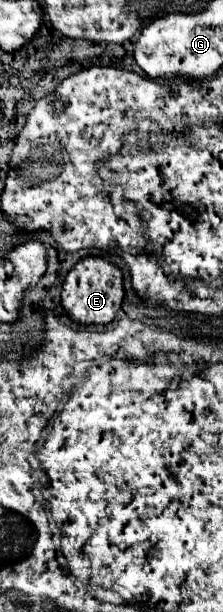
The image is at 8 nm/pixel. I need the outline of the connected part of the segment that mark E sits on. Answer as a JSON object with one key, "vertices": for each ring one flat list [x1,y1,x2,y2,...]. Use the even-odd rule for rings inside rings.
{"vertices":[[84,258,74,266,72,272,68,272,60,302,64,310,68,312,70,320,74,320,76,324,80,326,104,324,106,326,116,318,122,298,124,298,122,272,114,264,106,262,104,258]]}

